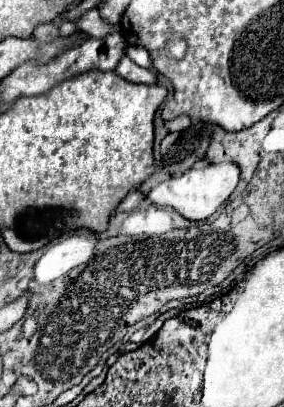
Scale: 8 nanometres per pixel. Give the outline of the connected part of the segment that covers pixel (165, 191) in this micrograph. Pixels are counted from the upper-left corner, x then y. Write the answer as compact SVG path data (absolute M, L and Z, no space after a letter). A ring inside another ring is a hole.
M209 163L209 165L193 167L179 177L171 177L169 181L159 183L145 197L157 207L175 209L181 217L189 221L201 221L211 217L227 201L227 197L237 187L237 181L239 181L239 167L235 163L217 163L217 165Z

